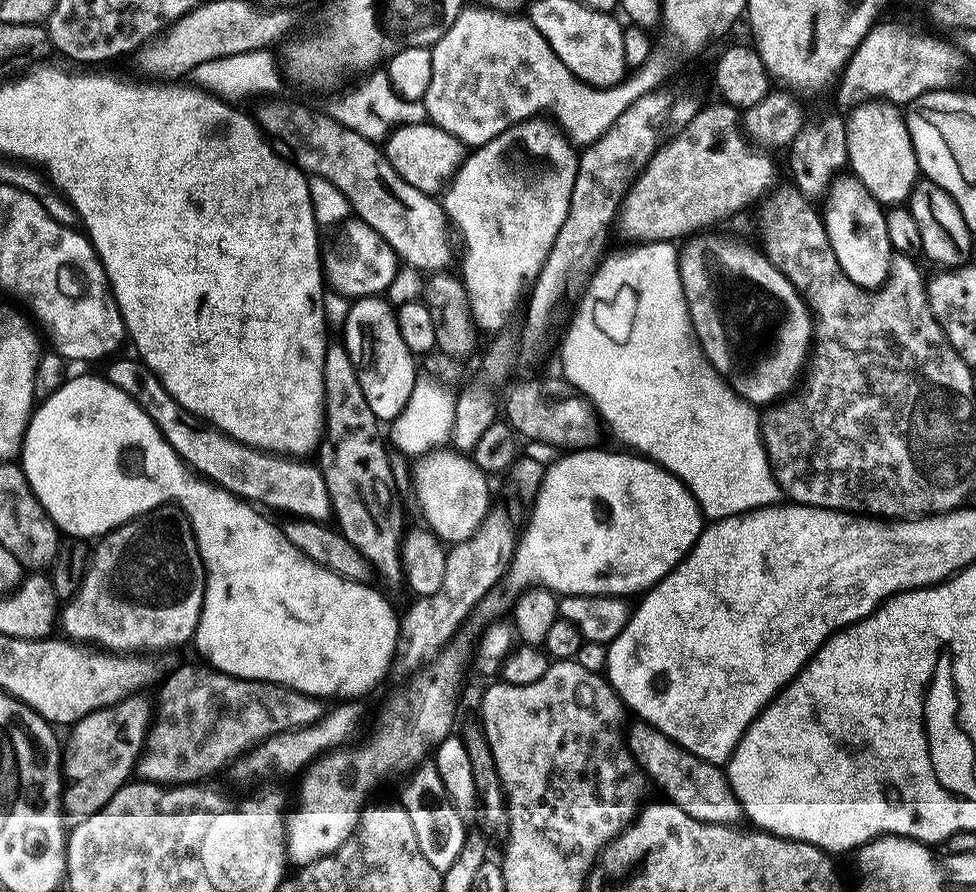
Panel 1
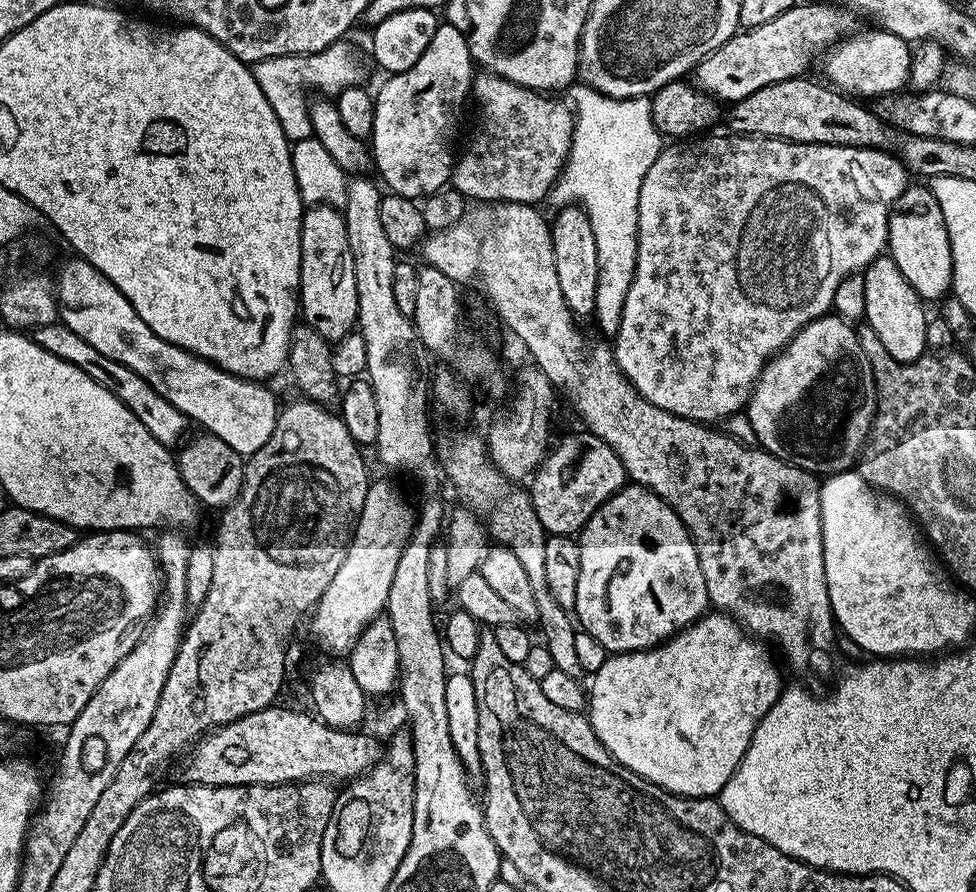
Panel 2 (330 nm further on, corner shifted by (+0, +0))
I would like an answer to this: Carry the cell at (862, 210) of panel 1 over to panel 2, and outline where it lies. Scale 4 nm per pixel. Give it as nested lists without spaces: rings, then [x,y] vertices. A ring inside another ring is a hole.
[[[891,255],[879,256],[874,263],[862,273],[864,289],[866,290],[866,310],[864,320],[867,327],[872,329],[875,339],[888,351],[890,358],[903,364],[917,360],[926,352],[926,326],[929,317],[924,316],[925,301],[906,282],[902,270],[892,261]]]

